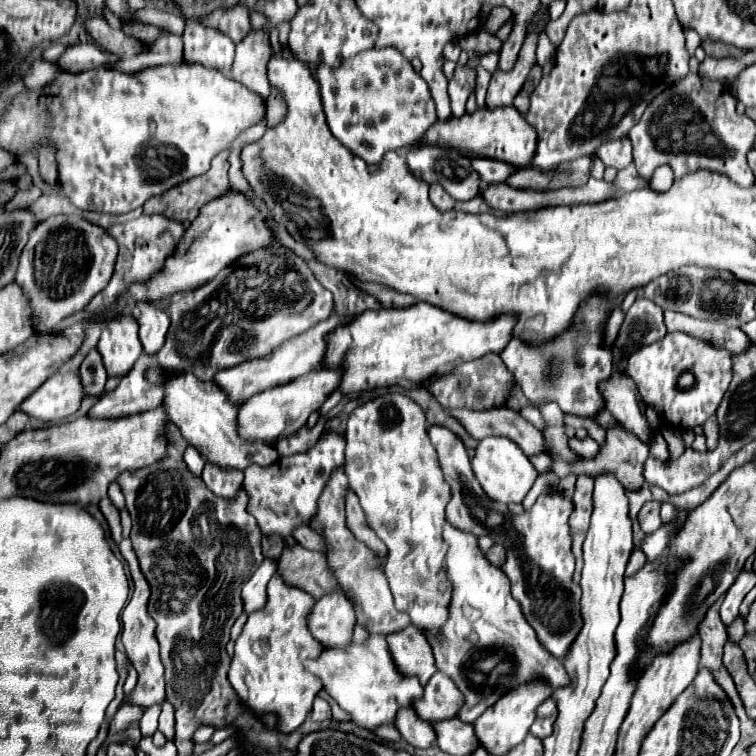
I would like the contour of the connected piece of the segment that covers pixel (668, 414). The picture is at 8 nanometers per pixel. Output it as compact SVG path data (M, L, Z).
M667 333L665 339L659 339L657 343L645 345L639 351L631 353L627 375L635 381L643 401L647 405L653 405L659 413L665 413L665 421L669 425L677 429L693 429L693 427L703 425L705 419L717 411L717 403L721 403L731 383L731 357L733 355L729 351L715 349L713 345L701 339L693 339L685 333Z

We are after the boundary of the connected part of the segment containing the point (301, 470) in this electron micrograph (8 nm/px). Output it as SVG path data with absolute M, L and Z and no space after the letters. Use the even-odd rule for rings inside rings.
M323 433L315 447L305 453L281 457L273 467L247 467L243 487L249 495L247 511L257 519L263 535L279 533L285 545L295 543L291 531L307 523L317 511L317 499L331 475L331 471L343 465L345 439L337 433Z

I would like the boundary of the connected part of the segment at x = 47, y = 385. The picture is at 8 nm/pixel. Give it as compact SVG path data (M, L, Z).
M77 371L57 373L29 395L19 411L39 421L59 421L73 415L83 401L83 387Z

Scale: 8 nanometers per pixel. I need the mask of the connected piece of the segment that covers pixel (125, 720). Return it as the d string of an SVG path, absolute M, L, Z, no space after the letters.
M121 705L121 707L117 709L117 713L115 713L115 717L113 717L111 727L109 727L109 737L113 737L115 733L123 731L131 721L137 721L137 723L139 723L143 711L145 711L145 709L135 707L135 705Z

